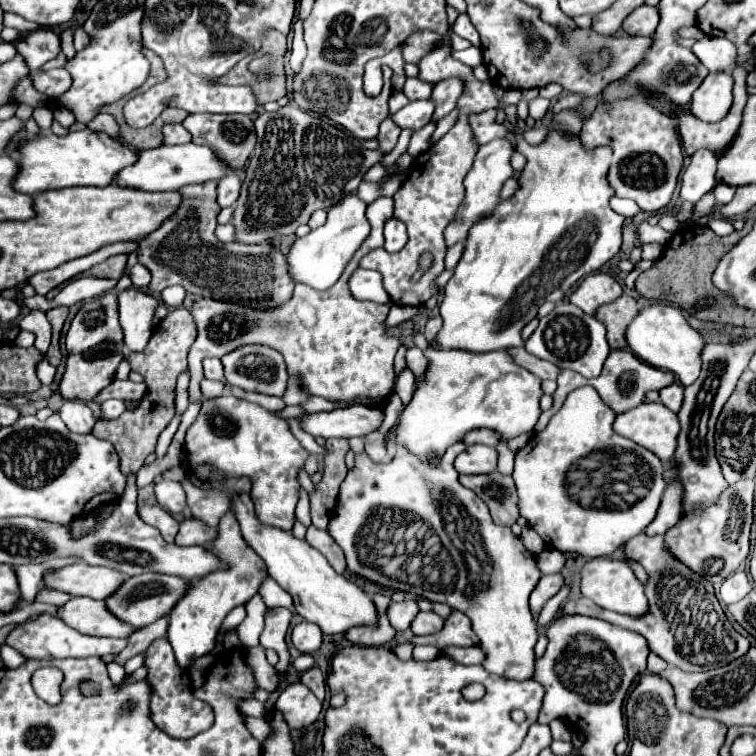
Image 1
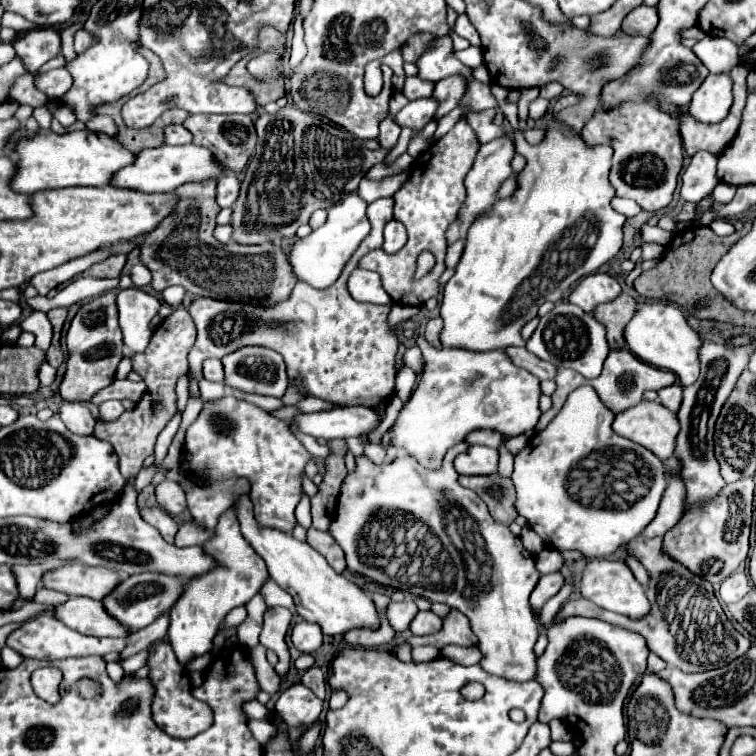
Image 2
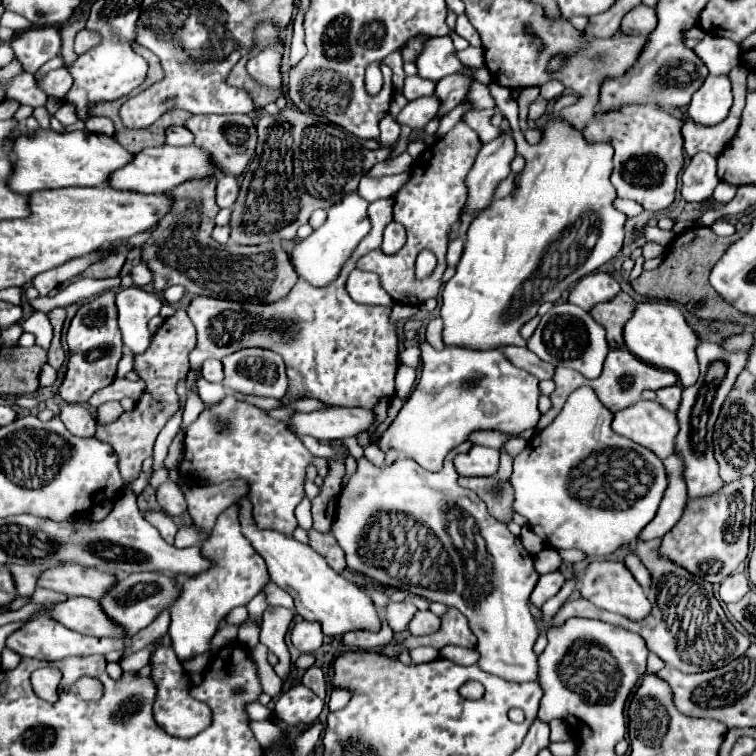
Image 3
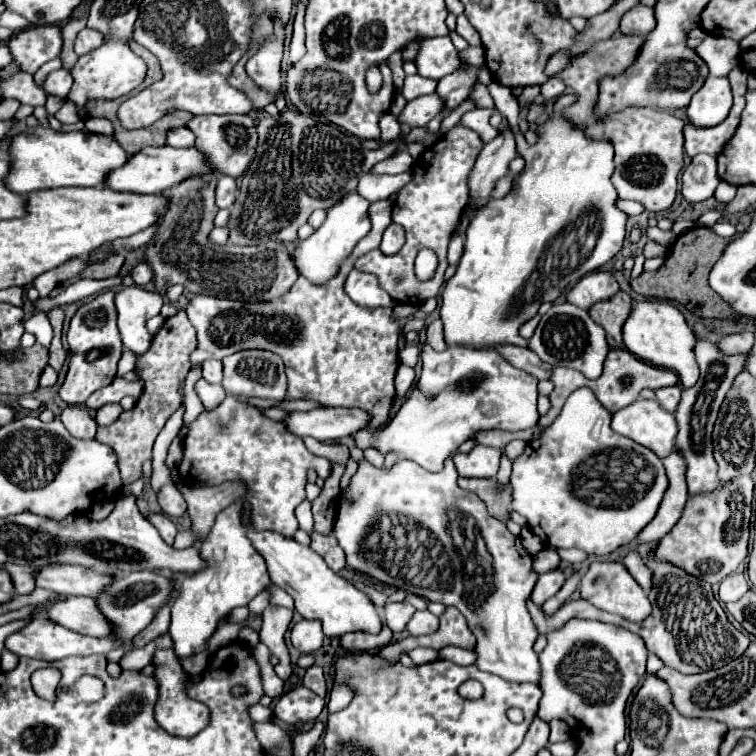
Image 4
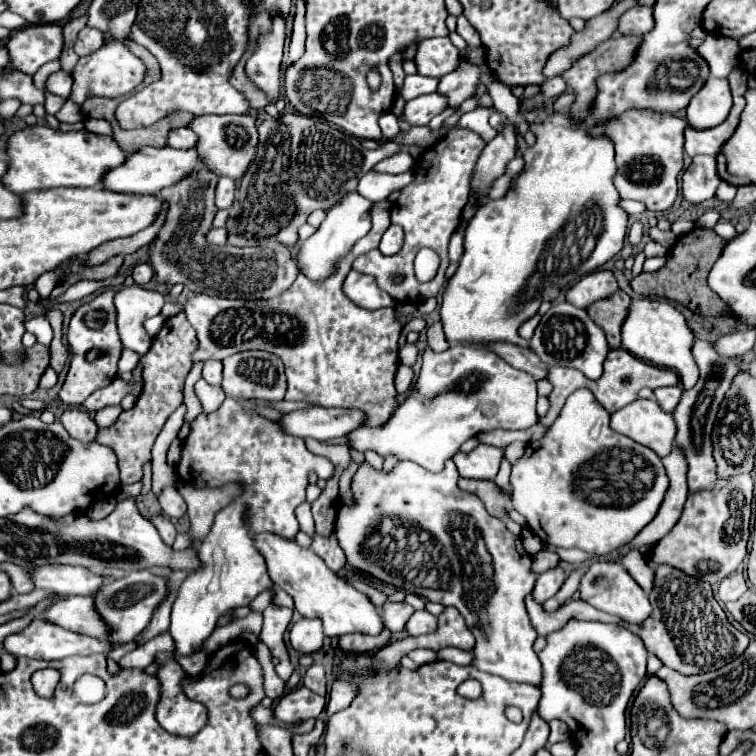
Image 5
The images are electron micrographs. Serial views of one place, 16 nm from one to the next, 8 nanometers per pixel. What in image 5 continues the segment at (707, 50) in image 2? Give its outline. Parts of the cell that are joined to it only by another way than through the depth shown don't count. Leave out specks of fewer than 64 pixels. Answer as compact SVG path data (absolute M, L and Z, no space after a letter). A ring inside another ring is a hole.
M708 34L706 40L698 46L698 52L710 64L710 73L713 76L727 78L732 68L738 66L738 54L742 52L738 42L732 38L720 38Z

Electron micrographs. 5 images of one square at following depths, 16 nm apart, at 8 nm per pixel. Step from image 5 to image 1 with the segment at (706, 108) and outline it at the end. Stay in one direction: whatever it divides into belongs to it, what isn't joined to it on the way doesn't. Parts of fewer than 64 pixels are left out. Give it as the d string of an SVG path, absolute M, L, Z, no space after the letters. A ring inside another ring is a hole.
M730 72L708 74L700 88L694 92L690 112L698 120L718 122L732 106L732 76Z

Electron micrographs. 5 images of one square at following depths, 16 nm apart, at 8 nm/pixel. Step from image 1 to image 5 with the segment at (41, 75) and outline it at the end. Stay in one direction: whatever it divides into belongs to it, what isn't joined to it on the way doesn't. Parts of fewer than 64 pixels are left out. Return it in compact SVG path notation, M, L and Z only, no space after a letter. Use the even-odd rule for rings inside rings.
M58 70L58 72L54 72L51 74L45 85L45 91L48 92L60 92L60 90L70 90L72 88L72 76L70 74L66 74L66 72L62 72L62 70Z

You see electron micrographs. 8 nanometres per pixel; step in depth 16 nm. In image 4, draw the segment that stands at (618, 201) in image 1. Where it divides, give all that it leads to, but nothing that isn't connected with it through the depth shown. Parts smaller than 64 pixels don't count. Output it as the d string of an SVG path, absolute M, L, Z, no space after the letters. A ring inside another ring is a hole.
M618 200L618 208L624 210L628 216L636 216L636 214L644 212L644 206L638 204L636 200Z

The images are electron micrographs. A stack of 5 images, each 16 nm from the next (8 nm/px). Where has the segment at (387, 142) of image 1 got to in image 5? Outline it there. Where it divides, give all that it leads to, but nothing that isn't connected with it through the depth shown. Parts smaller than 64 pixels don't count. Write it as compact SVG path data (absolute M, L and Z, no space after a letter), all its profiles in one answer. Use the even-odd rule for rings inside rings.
M386 112L382 118L380 118L380 128L382 128L382 134L386 140L390 140L392 136L396 136L396 132L400 132L398 128L398 122L396 122L396 116L392 112Z

